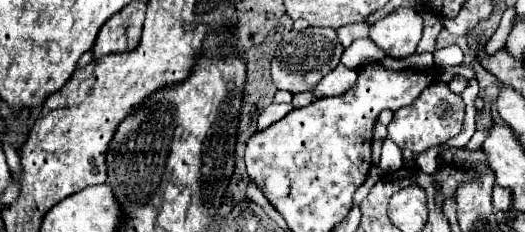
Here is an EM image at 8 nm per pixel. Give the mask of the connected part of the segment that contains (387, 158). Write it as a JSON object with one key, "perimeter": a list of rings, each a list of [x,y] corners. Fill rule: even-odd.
{"perimeter":[[[390,139],[384,141],[382,145],[382,157],[380,157],[380,169],[384,173],[392,173],[396,169],[400,169],[404,165],[404,157],[402,157],[402,151],[398,149],[398,145]]]}

